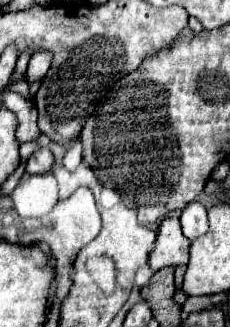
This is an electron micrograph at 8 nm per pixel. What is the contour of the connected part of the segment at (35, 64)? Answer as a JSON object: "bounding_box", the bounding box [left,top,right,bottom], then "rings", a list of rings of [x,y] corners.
{"bounding_box":[27,51,51,81],"rings":[[[39,51],[31,57],[29,61],[29,69],[27,69],[27,81],[37,81],[41,77],[45,77],[45,73],[49,71],[49,65],[51,65],[51,51]]]}

